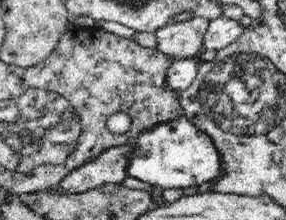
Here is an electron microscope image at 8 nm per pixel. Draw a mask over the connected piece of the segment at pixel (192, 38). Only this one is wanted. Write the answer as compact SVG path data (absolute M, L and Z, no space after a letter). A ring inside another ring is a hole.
M195 16L186 22L169 23L154 32L156 49L172 60L195 57L208 28L209 21L204 17Z

